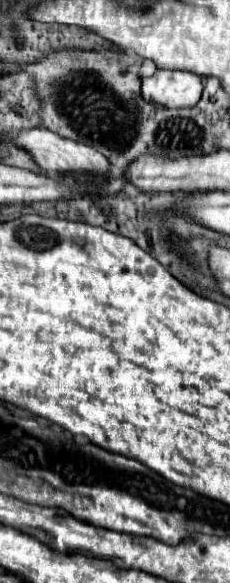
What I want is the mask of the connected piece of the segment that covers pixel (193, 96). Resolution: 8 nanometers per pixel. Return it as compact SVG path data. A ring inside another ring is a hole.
M158 69L152 77L142 79L142 93L148 101L156 101L170 109L194 107L204 89L202 81L204 77L192 71Z

